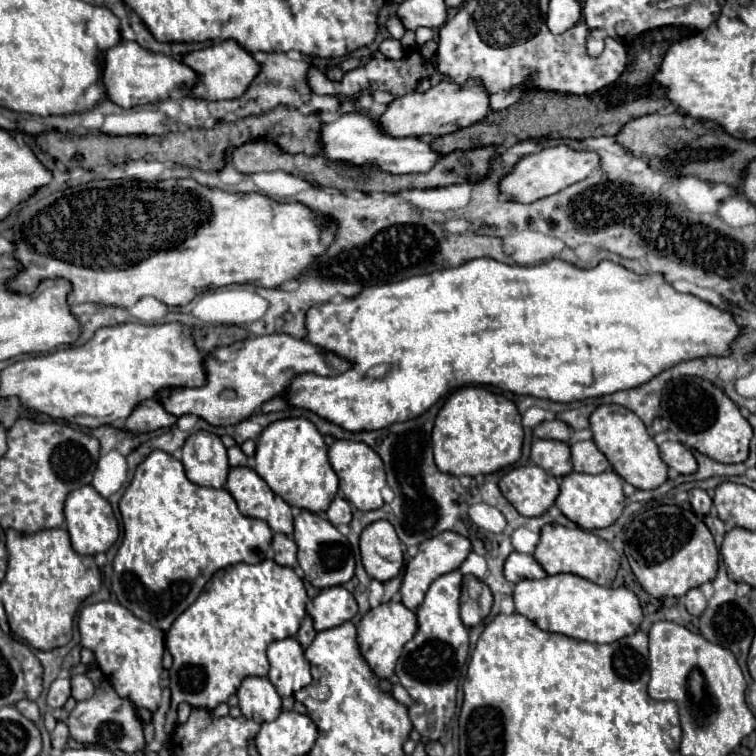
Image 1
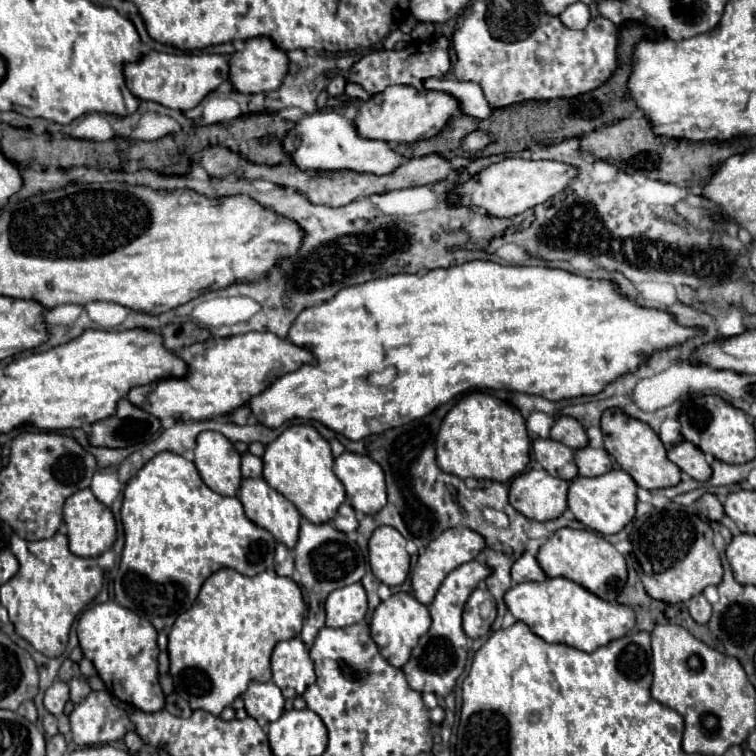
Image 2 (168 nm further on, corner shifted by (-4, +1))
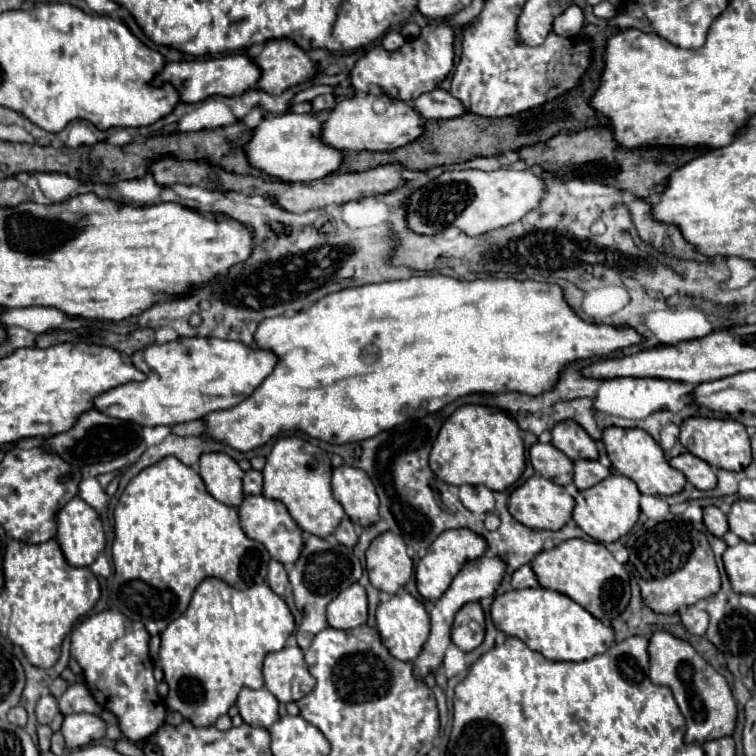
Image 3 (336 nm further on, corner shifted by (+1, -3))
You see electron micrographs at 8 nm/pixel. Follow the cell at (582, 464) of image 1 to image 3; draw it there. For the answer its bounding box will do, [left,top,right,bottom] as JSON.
[574,459,610,491]

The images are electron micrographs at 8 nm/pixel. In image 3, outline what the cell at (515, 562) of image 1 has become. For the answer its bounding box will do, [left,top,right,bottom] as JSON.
[512,565,538,589]

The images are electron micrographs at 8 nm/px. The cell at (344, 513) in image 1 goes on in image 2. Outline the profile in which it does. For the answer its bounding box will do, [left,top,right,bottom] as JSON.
[333,501,357,533]

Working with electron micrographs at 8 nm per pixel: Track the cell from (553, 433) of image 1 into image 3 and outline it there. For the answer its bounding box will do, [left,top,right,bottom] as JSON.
[552,421,598,461]

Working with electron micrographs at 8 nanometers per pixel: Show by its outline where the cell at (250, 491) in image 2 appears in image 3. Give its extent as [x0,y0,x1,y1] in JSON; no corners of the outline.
[238,495,304,565]

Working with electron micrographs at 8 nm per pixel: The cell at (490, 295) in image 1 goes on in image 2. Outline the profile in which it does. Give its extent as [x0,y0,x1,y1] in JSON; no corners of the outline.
[249,261,705,441]

